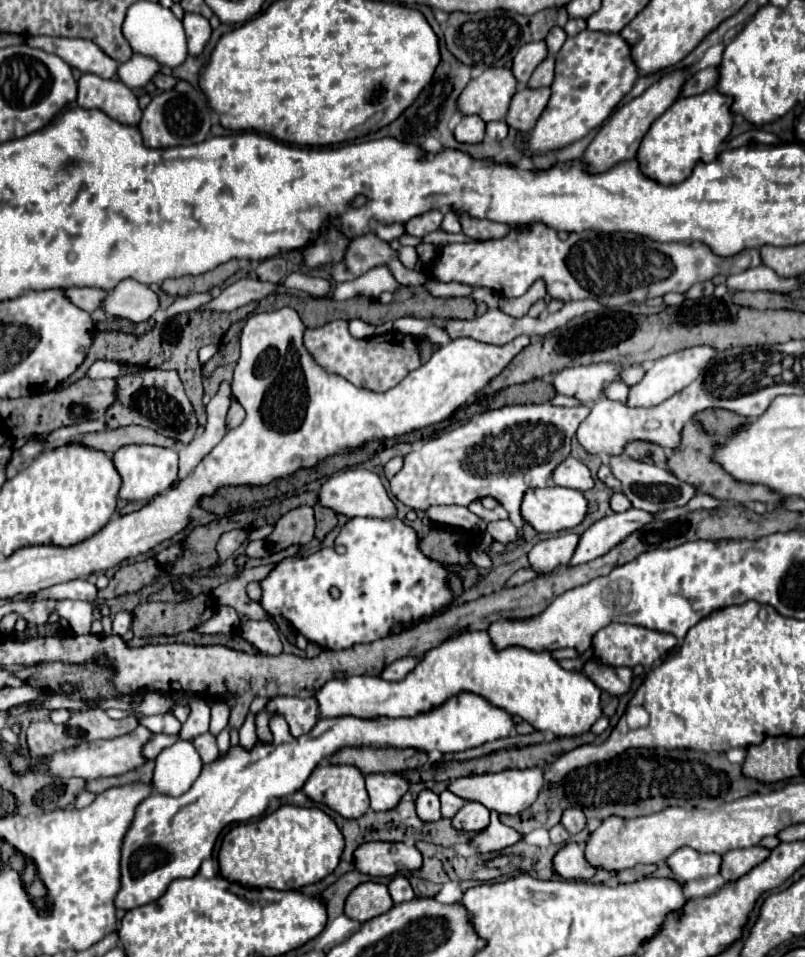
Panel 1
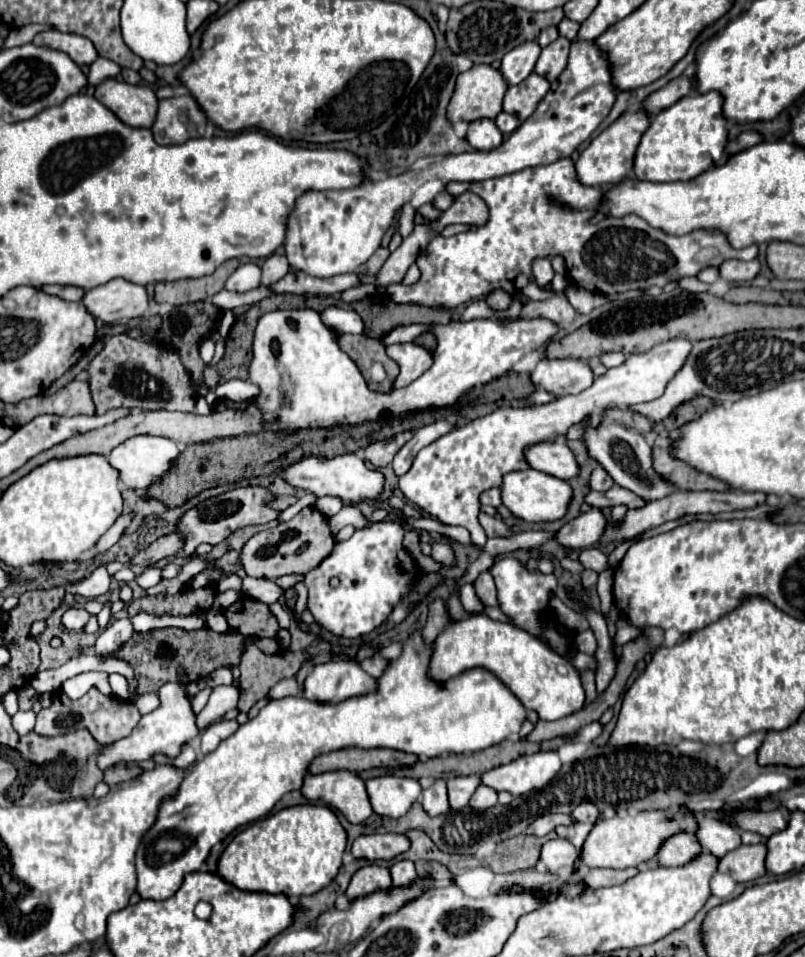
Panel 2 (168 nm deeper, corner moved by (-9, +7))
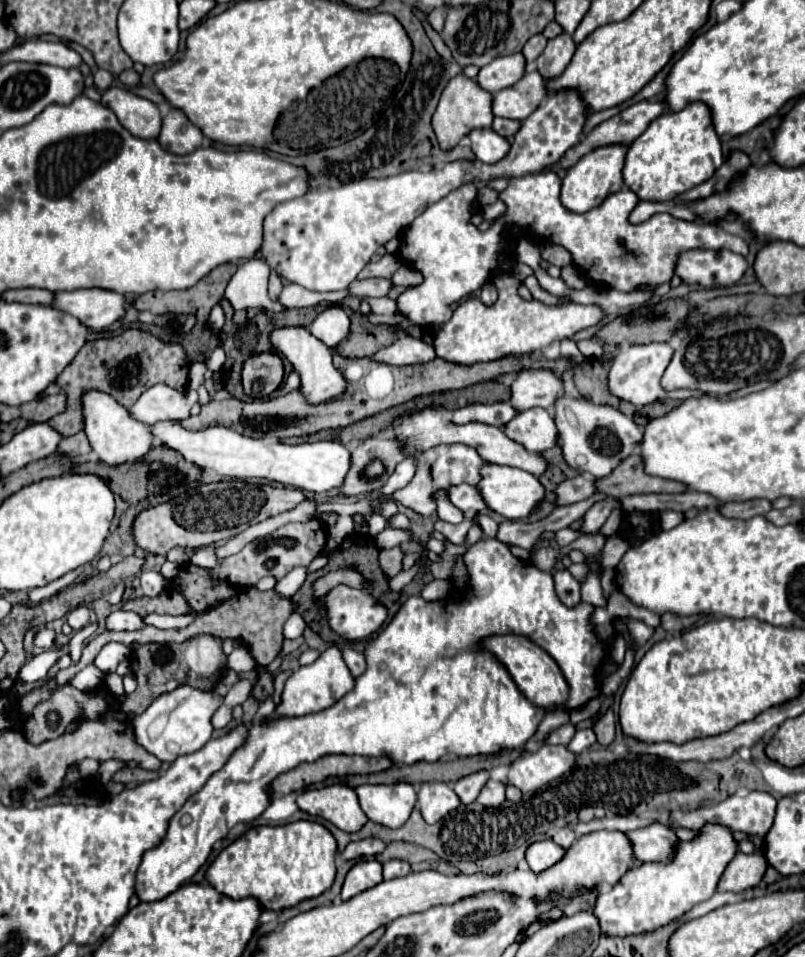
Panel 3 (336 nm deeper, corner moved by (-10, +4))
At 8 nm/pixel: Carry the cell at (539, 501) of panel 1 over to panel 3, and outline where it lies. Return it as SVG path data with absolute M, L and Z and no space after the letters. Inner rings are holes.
M486 463L482 467L482 481L478 481L476 489L482 495L486 507L504 515L506 519L528 517L532 513L532 509L538 505L538 501L544 499L544 487L540 485L540 481L534 475L530 475L522 469L514 469L514 467L506 467L506 465L494 465L494 463Z

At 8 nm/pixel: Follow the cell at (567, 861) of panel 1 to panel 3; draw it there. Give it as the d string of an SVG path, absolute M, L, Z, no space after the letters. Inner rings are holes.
M538 841L526 849L526 861L534 873L542 873L564 857L564 849L554 841Z

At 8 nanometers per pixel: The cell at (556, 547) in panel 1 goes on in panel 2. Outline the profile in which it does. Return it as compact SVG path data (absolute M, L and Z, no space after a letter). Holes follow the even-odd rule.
M595 508L591 512L581 514L579 518L567 522L555 534L555 540L563 548L585 550L585 548L589 548L589 546L599 542L603 528L605 528L605 516Z

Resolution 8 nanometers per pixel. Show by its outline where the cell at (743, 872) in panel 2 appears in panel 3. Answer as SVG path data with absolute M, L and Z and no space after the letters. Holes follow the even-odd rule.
M754 851L752 855L736 853L736 857L730 861L726 871L720 877L718 891L732 891L732 893L742 893L746 889L756 887L764 873L766 873L766 859L760 851Z

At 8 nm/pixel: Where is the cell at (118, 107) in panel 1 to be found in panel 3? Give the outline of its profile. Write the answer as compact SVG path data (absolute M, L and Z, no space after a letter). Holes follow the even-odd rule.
M110 87L102 95L102 105L112 109L120 125L128 129L134 137L140 137L140 139L158 137L162 127L162 117L158 107L152 101L138 97L128 89Z

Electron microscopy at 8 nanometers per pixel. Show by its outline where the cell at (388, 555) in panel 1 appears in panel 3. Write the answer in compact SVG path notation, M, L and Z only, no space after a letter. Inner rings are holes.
M338 585L324 597L324 607L330 627L350 641L370 637L386 621L386 609L374 601L368 589Z

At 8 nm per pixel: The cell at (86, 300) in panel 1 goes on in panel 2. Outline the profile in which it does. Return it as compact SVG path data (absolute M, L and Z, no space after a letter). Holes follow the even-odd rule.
M43 286L41 290L53 296L59 296L63 300L73 300L73 302L81 302L81 294L85 294L85 290L77 286Z

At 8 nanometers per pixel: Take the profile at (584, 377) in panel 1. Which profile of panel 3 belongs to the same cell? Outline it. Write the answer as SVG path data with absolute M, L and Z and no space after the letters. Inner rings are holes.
M526 369L512 381L508 403L516 413L532 407L548 409L562 393L562 381L550 369Z

